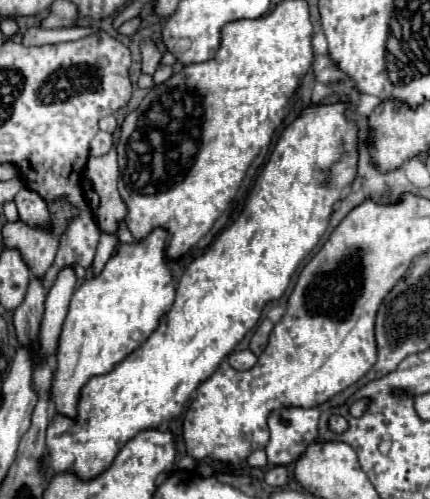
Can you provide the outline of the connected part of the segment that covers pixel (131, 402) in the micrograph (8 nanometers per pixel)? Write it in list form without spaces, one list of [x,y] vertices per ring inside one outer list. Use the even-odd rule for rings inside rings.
[[[348,102],[310,104],[290,126],[282,130],[270,160],[246,198],[244,210],[236,222],[230,224],[230,228],[220,232],[204,256],[198,256],[186,268],[176,288],[176,300],[156,332],[112,372],[94,376],[82,388],[78,420],[70,420],[60,414],[54,416],[46,434],[50,452],[46,458],[48,466],[56,472],[74,472],[86,480],[104,472],[116,458],[122,442],[134,438],[140,430],[158,428],[176,418],[190,402],[196,388],[216,372],[222,358],[228,356],[258,324],[264,306],[284,294],[290,276],[302,258],[318,244],[330,224],[334,206],[346,198],[350,184],[358,174],[358,124],[346,116],[346,110]]]

